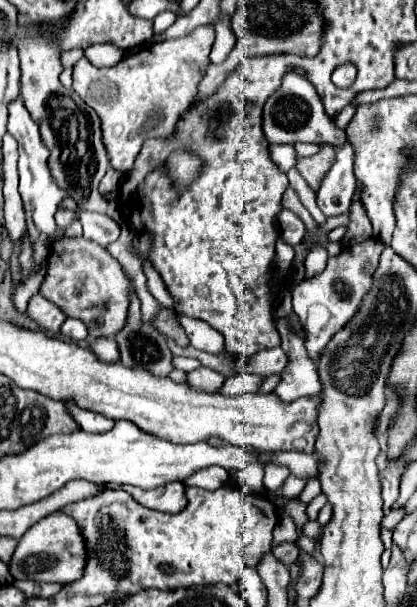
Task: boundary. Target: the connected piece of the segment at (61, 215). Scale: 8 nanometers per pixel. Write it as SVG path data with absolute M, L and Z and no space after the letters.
M60 208L55 214L56 226L59 230L65 231L72 224L73 219L78 218L75 211Z

